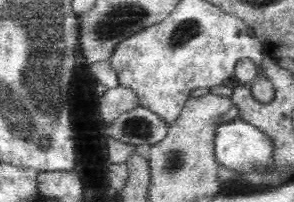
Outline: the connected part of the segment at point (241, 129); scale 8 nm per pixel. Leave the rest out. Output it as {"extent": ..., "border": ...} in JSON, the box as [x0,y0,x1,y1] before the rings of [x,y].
{"extent":[214,118,274,173],"border":[[[239,118],[217,127],[214,150],[217,163],[236,173],[262,173],[270,161],[274,167],[273,137]]]}

